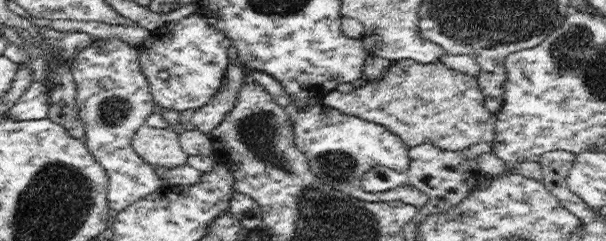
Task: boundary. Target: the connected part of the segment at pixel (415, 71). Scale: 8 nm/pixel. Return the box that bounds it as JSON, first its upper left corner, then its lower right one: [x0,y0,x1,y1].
[321,58,497,151]

